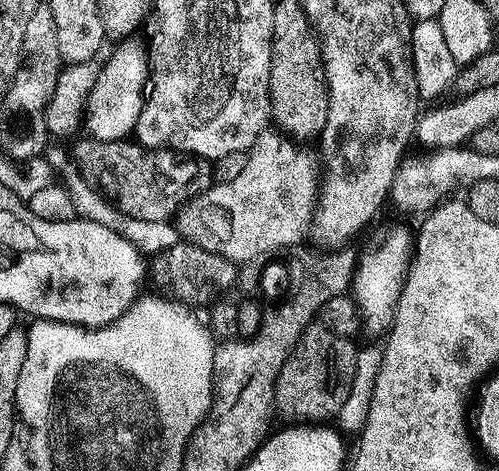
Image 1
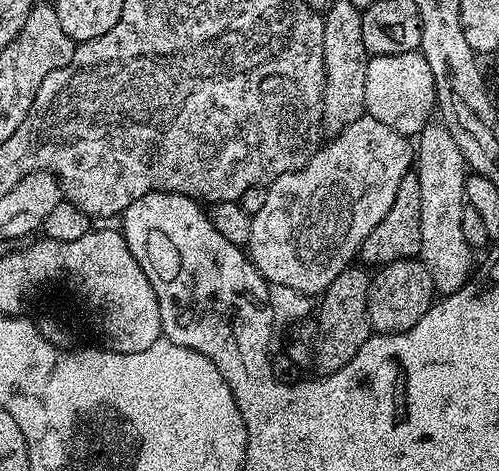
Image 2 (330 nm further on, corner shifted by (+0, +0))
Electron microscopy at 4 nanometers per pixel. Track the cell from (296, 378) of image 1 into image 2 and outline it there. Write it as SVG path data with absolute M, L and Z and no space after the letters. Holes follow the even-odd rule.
M349 266L342 274L338 274L338 278L330 282L318 300L318 311L314 316L316 343L313 346L313 358L315 371L325 376L342 370L342 366L346 366L346 362L350 362L350 358L362 350L374 332L368 320L367 306L370 272L367 267L356 267Z

